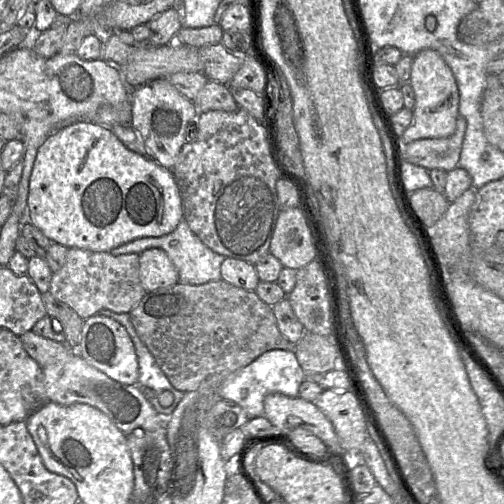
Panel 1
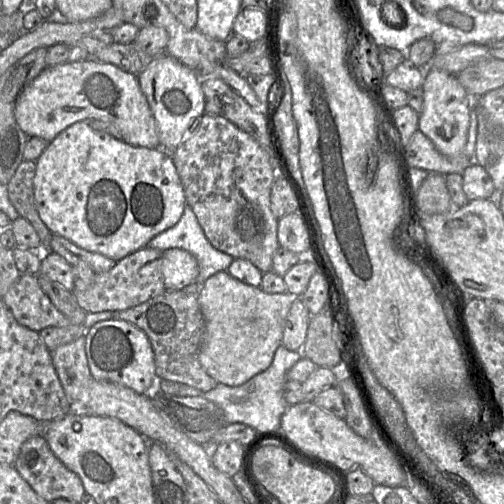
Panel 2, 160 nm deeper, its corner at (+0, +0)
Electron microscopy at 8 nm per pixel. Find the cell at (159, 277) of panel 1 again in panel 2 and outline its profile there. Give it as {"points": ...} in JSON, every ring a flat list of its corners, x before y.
{"points":[[180,248,163,251,162,274,166,291,182,290,195,282,199,267,196,258]]}

